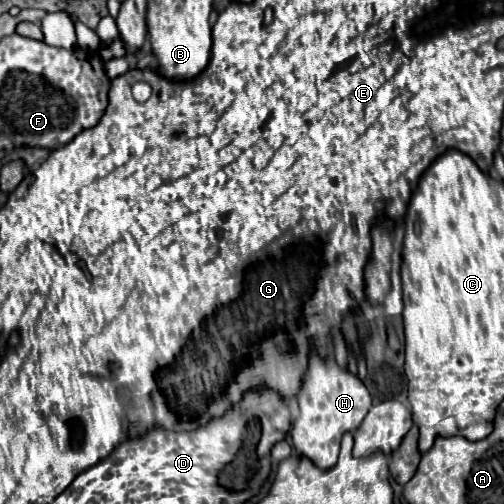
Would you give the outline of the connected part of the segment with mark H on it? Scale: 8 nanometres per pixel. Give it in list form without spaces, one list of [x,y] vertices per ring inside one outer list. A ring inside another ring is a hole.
[[[312,347],[308,357],[308,371],[304,373],[298,391],[298,403],[300,415],[292,425],[292,445],[296,447],[296,451],[312,459],[320,469],[328,469],[336,465],[342,435],[346,431],[356,431],[356,427],[372,407],[372,397],[354,373],[338,367],[334,359],[328,367],[328,359],[322,359],[316,347]]]

